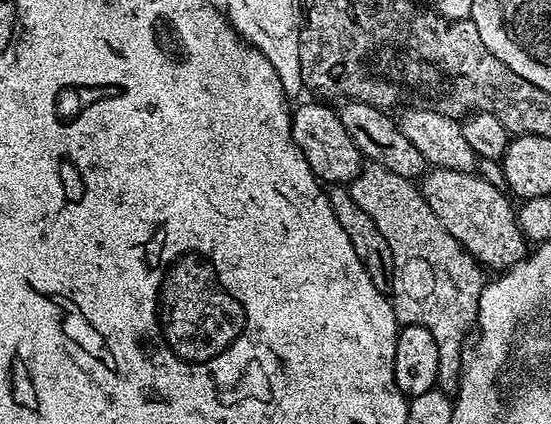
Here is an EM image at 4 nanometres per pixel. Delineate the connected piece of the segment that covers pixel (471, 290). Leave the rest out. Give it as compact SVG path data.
M367 162L348 186L352 201L372 217L384 241L388 241L388 249L392 249L392 302L399 324L424 325L424 329L436 337L436 345L446 347L440 361L437 386L447 393L457 392L464 354L462 338L478 318L478 302L484 286L483 268L444 229L417 182L400 177L379 163Z

